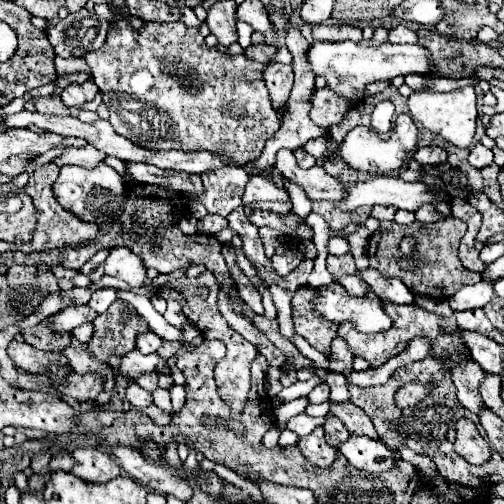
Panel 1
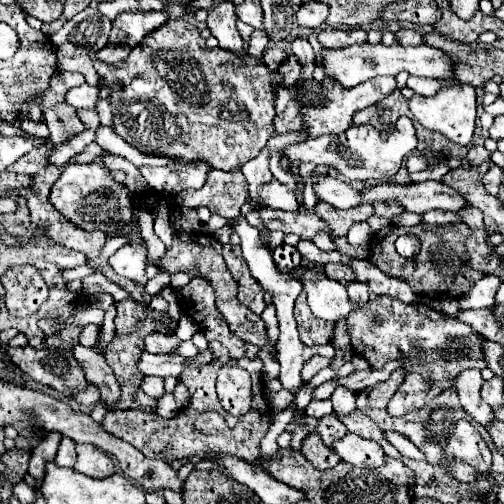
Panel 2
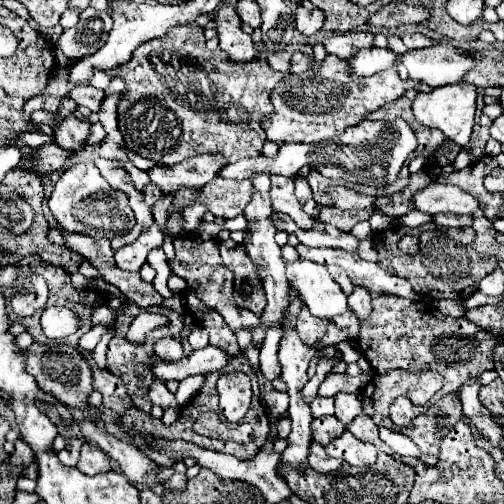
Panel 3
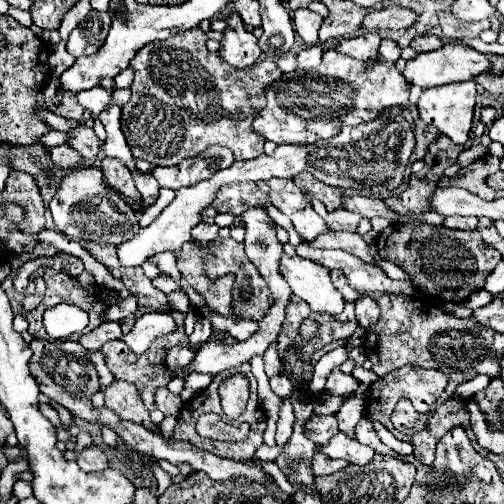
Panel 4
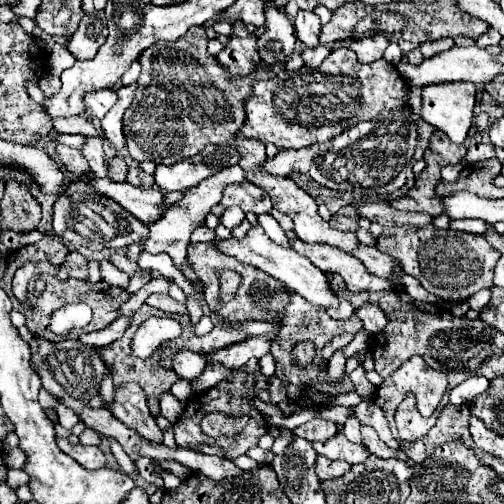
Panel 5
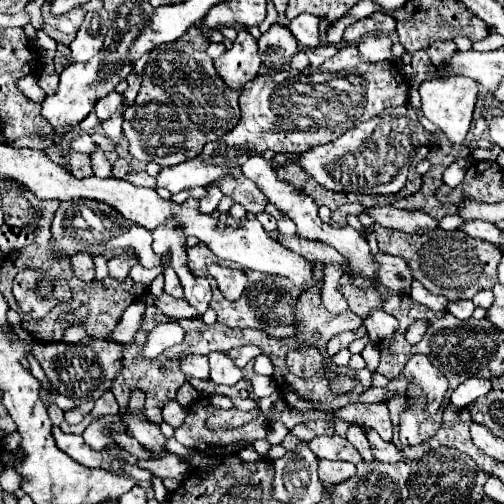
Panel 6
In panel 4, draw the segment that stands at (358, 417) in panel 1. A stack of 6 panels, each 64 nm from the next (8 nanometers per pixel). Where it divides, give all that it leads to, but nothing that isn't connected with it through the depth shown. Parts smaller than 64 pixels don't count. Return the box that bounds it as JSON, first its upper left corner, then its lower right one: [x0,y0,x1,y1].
[356,416,398,456]

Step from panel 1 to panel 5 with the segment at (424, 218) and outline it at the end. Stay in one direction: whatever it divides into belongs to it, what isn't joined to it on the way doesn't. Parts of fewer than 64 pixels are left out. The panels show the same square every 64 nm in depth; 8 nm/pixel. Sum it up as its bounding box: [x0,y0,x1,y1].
[450,220,486,234]

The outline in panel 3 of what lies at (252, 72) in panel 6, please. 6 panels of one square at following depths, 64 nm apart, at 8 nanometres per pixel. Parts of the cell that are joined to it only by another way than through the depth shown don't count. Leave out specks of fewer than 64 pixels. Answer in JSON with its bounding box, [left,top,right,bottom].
[212,2,258,60]

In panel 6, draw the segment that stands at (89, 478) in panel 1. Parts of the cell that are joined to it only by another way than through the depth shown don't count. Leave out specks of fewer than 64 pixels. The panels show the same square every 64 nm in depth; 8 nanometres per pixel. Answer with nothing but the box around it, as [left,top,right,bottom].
[52,426,102,468]

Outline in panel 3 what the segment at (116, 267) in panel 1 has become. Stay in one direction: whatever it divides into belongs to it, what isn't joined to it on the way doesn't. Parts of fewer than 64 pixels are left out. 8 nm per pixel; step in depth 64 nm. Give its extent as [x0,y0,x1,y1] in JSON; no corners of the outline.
[114,224,162,272]

